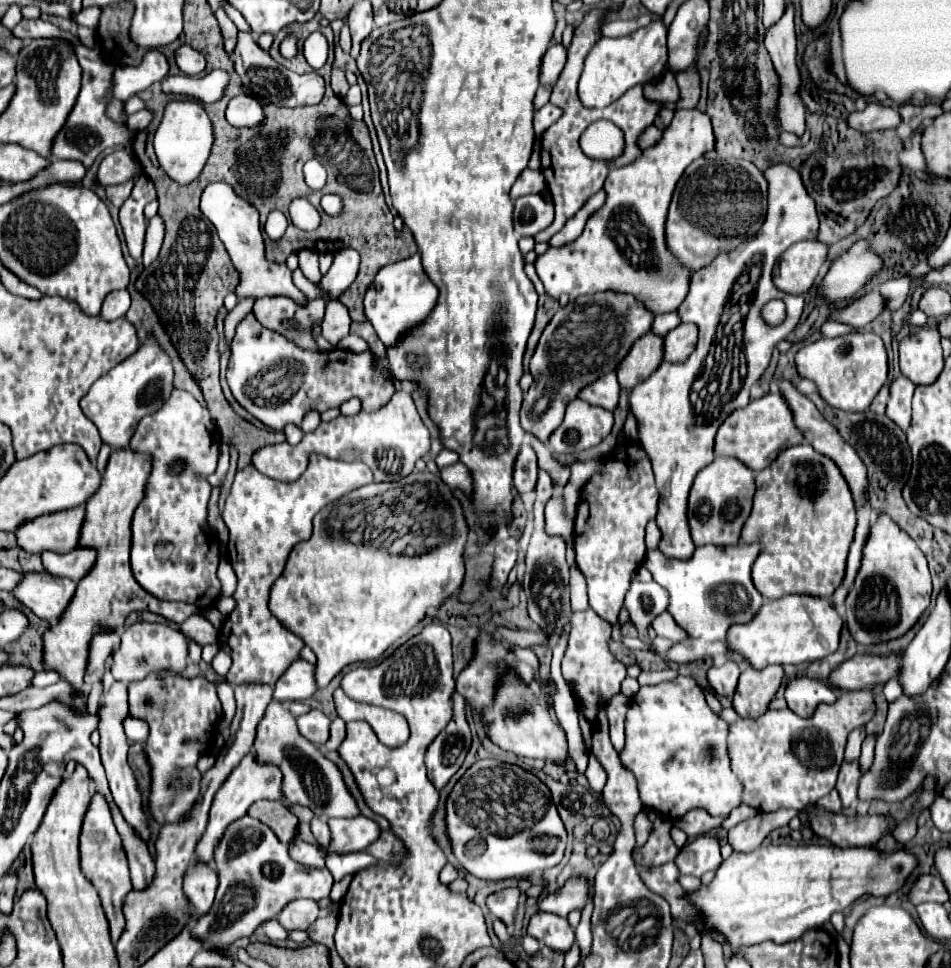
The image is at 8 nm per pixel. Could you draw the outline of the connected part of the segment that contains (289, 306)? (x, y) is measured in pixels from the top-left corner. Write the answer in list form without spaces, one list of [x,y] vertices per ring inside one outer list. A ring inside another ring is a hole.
[[[274,296],[258,298],[254,304],[254,316],[264,328],[280,332],[286,338],[296,340],[296,344],[304,348],[318,350],[312,338],[312,322],[322,320],[324,308],[326,300],[322,298],[310,300],[304,308],[300,308],[298,304],[284,296]]]

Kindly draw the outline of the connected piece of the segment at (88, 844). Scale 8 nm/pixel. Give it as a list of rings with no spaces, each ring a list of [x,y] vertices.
[[[96,794],[92,798],[92,804],[84,818],[84,828],[82,828],[82,836],[80,836],[80,860],[82,860],[80,864],[82,864],[84,874],[88,874],[88,880],[94,882],[94,886],[102,898],[102,908],[106,912],[108,924],[110,924],[110,936],[112,936],[112,942],[116,944],[124,930],[122,902],[124,902],[124,896],[132,890],[132,884],[130,884],[130,874],[128,874],[128,864],[126,864],[126,852],[122,848],[120,834],[116,832],[116,826],[112,822],[110,808],[108,808],[108,804],[104,804],[104,798],[96,796]]]

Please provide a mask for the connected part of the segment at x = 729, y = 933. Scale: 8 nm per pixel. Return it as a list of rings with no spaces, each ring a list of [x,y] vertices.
[[[760,846],[754,852],[742,854],[734,852],[722,862],[714,880],[708,886],[700,886],[698,892],[688,894],[688,902],[696,904],[704,914],[708,926],[724,932],[732,946],[752,946],[764,940],[774,940],[784,944],[788,940],[800,938],[806,930],[822,926],[832,912],[852,906],[862,894],[886,896],[896,892],[908,874],[914,870],[916,858],[904,850],[878,856],[872,848],[838,848],[838,846]]]

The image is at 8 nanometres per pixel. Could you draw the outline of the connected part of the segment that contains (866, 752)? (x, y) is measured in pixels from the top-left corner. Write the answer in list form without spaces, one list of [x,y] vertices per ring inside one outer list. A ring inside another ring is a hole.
[[[868,736],[868,738],[864,738],[864,742],[862,742],[862,754],[860,754],[860,770],[862,770],[862,774],[866,774],[870,768],[872,768],[872,758],[874,758],[874,738],[872,736]]]

